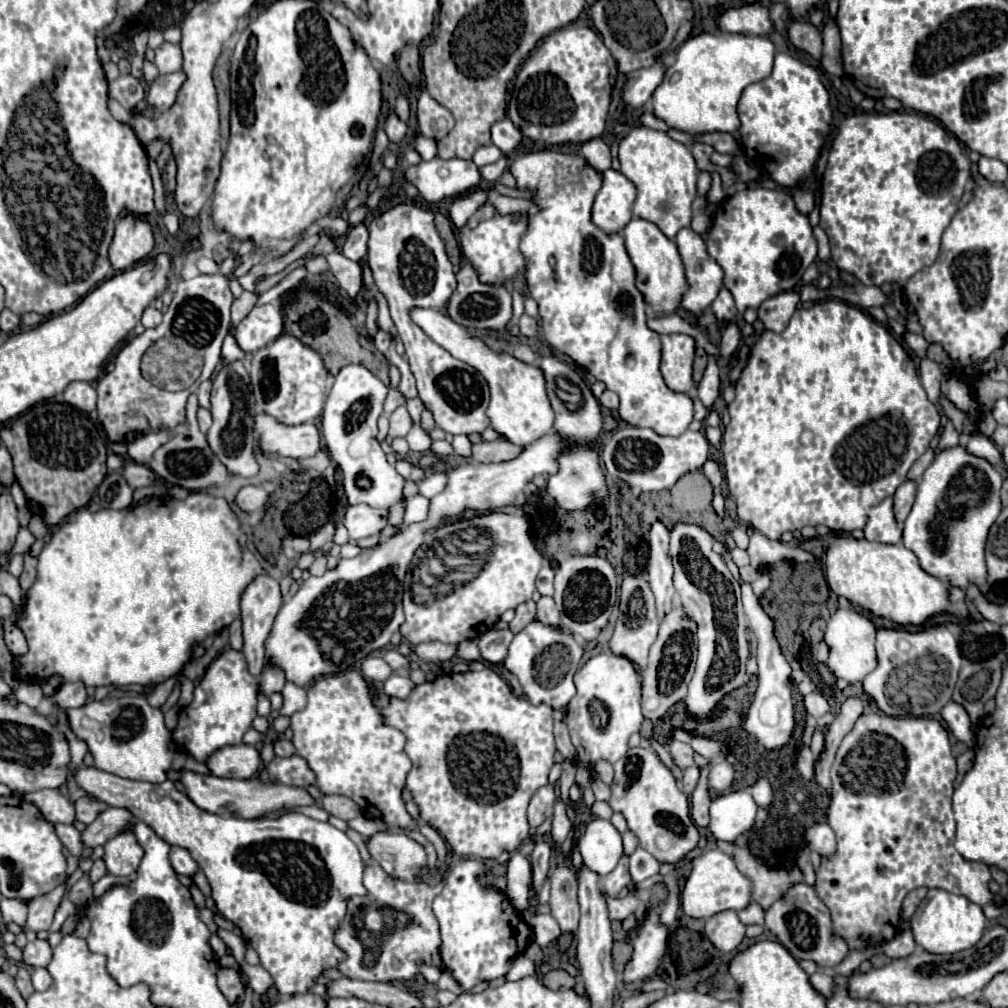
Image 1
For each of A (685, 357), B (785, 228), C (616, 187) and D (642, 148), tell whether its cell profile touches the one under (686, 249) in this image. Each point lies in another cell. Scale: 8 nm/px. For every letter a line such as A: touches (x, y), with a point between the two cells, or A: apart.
A: apart
B: touches (714, 260)
C: apart
D: touches (679, 230)

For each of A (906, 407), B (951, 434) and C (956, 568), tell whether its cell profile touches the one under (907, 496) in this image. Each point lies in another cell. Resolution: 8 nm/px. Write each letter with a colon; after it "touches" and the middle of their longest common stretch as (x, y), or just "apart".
A: touches (898, 486)
B: apart
C: touches (912, 504)

